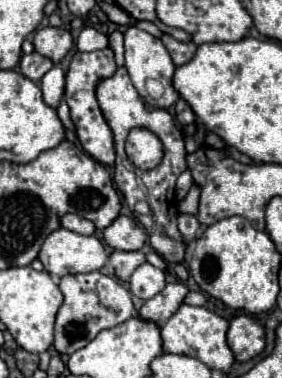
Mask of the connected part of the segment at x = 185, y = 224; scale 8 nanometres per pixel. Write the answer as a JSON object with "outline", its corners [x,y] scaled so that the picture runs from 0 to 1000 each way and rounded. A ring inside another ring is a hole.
{"outline":[[[635,569],[635,611],[663,648],[684,643],[699,632],[699,611],[706,611],[699,574],[691,569]]]}

